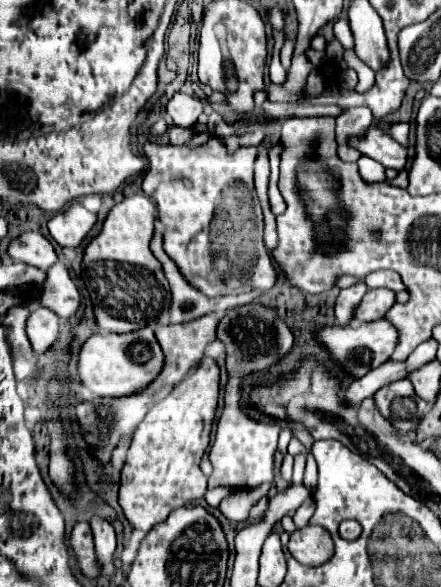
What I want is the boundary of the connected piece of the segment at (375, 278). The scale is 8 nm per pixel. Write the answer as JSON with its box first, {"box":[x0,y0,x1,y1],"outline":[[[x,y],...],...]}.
{"box":[366,270,406,291],"outline":[[[378,270],[370,273],[366,279],[368,287],[388,287],[392,291],[404,291],[406,286],[402,282],[401,277],[392,270]]]}

